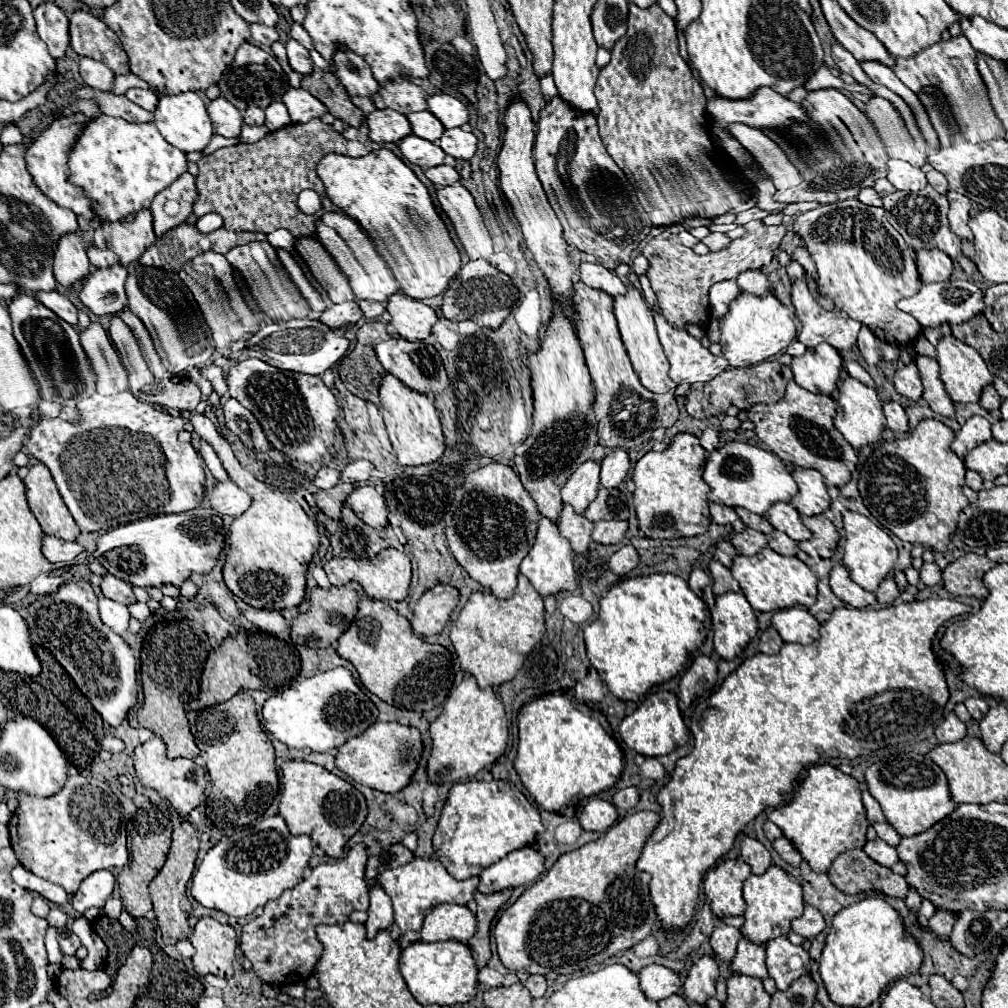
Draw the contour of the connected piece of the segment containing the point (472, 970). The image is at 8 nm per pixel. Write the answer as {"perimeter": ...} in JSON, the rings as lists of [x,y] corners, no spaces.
{"perimeter":[[[448,940],[448,942],[412,942],[402,950],[400,956],[400,974],[406,980],[412,996],[422,1006],[440,1004],[440,1006],[454,1006],[466,1004],[476,996],[476,974],[478,968],[474,964],[472,952],[466,944]]]}

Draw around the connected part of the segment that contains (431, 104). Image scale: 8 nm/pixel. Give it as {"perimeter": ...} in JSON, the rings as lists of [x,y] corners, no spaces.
{"perimeter":[[[448,94],[428,96],[428,110],[442,122],[444,128],[456,128],[470,120],[468,108],[458,98]]]}

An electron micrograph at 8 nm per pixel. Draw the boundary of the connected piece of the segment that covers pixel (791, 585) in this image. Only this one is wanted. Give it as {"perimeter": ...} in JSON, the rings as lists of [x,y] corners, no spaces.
{"perimeter":[[[764,548],[756,556],[736,556],[732,576],[740,584],[742,594],[756,612],[776,612],[792,606],[812,606],[816,602],[818,578],[796,556],[776,554],[772,548]]]}

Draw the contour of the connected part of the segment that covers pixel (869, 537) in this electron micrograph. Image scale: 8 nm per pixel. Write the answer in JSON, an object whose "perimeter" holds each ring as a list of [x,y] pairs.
{"perimeter":[[[848,510],[844,512],[844,530],[846,530],[846,542],[844,542],[842,564],[846,566],[846,570],[850,572],[850,578],[858,586],[866,588],[868,592],[874,592],[882,580],[892,576],[896,556],[898,556],[896,544],[880,526],[876,526],[874,522],[870,522],[866,516],[858,512],[848,512]]]}

